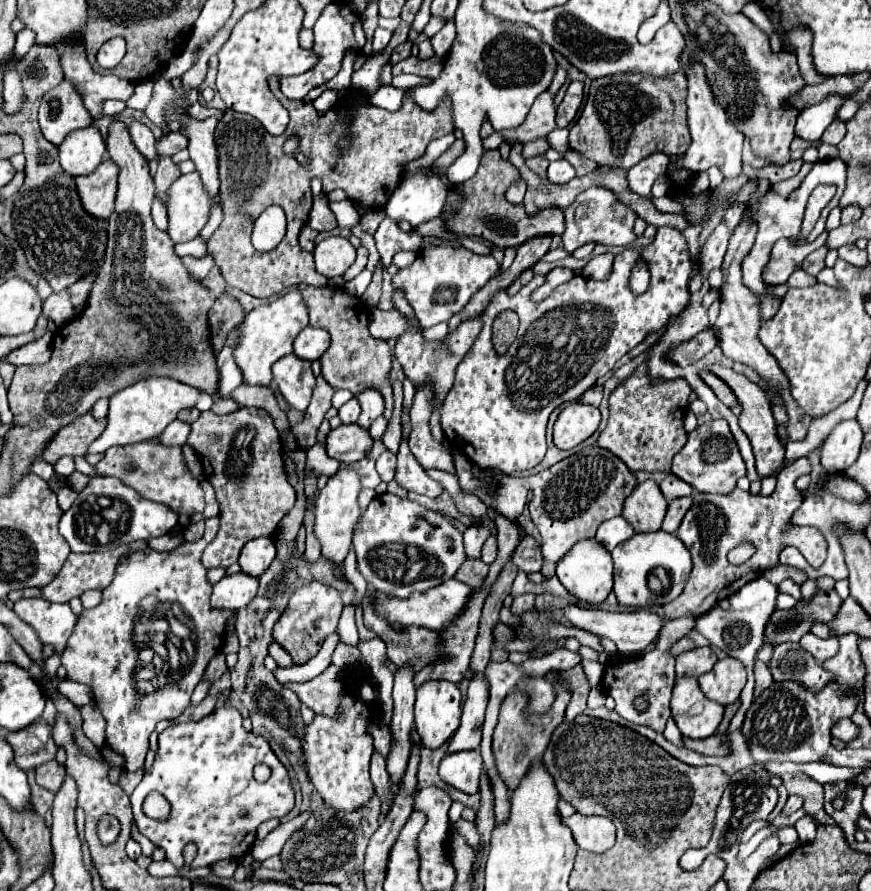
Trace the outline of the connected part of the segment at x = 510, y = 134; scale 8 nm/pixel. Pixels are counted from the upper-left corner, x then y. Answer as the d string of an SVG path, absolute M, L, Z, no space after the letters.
M545 91L533 103L523 125L519 125L515 129L503 129L503 131L499 131L499 135L505 137L507 143L509 141L527 143L527 141L535 141L539 137L545 137L549 131L555 129L555 103L553 103L553 99L555 97L549 91Z

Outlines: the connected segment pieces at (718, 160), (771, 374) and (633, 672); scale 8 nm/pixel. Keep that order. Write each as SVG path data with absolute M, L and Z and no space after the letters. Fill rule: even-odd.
M691 61L689 67L683 69L687 81L689 81L689 95L687 95L687 117L689 117L689 131L691 131L691 147L687 149L687 155L681 161L671 161L671 167L691 167L691 171L701 173L709 167L717 165L723 171L723 179L735 179L741 175L741 149L743 149L743 133L735 129L735 125L729 123L723 107L717 105L711 83L707 79L705 67L699 61Z
M757 179L757 189L751 193L751 199L747 203L747 209L743 211L739 225L733 229L731 239L729 239L729 249L725 253L723 265L721 265L721 273L723 273L723 285L719 287L719 297L721 297L721 313L719 319L715 323L717 331L719 331L719 345L723 349L723 353L739 363L745 363L747 367L755 369L759 373L759 377L767 383L767 387L771 387L769 391L775 391L775 395L781 397L783 405L787 407L787 437L789 441L801 441L807 437L807 429L811 425L811 417L805 413L803 417L803 409L795 403L795 399L791 397L791 387L789 387L789 379L785 375L785 371L781 369L781 365L777 363L777 359L759 343L759 307L755 303L755 297L747 291L747 287L743 287L741 283L741 261L747 255L747 251L751 249L751 245L755 243L755 235L757 235L757 223L751 217L751 209L753 205L759 203L759 199L771 189L771 183L767 179Z
M675 619L675 621L667 621L665 627L661 629L661 639L659 645L655 647L655 651L631 659L631 661L621 661L621 663L613 663L611 667L605 667L605 677L603 677L603 687L609 695L613 695L615 703L617 703L617 713L621 717L625 717L631 723L637 725L647 725L653 727L655 731L663 731L665 729L665 721L671 715L669 709L669 701L671 701L671 693L673 693L673 685L675 685L675 659L671 655L667 655L667 649L679 641L681 637L687 635L687 631L695 625L695 619ZM641 697L647 701L647 709L639 711L635 707L635 701Z

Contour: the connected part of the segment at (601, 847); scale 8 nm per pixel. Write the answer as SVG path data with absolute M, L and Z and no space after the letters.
M575 813L567 819L567 827L573 831L573 837L581 849L603 853L615 845L615 825L607 817Z

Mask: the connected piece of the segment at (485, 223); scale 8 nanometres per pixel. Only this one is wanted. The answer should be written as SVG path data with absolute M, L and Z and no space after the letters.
M497 149L485 151L483 161L479 165L479 171L475 173L473 179L463 183L463 187L453 187L447 193L447 203L441 211L441 219L445 227L455 233L455 235L469 235L469 237L481 237L495 247L519 247L523 241L535 237L535 235L561 235L565 229L563 221L563 209L559 207L545 207L535 215L527 215L525 203L515 205L505 199L507 189L515 183L521 181L519 169L503 161Z

